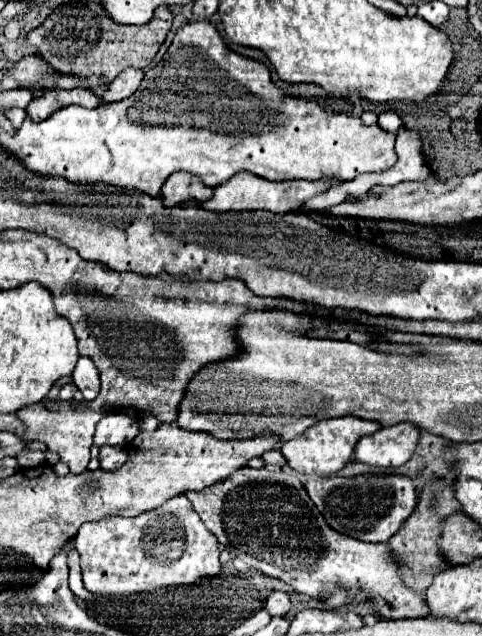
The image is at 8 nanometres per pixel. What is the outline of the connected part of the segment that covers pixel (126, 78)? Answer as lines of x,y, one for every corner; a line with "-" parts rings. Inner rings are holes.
127,68
127,70
119,72
119,76
105,90
103,102
111,104
111,102
121,102
121,100
129,98
139,88
143,76
145,76
143,70
135,70
135,68

